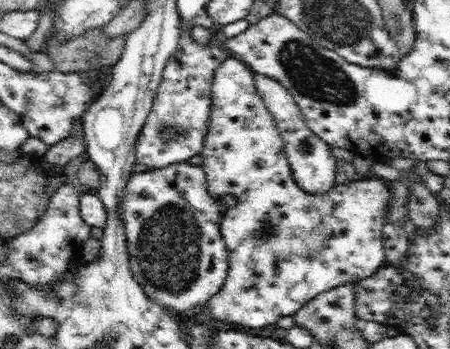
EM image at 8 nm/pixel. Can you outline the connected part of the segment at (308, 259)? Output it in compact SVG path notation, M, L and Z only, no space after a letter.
M233 55L228 56L215 70L211 86L212 112L210 115L210 128L208 128L208 136L204 140L204 148L202 148L201 152L201 157L204 160L202 168L206 172L208 193L216 201L222 201L226 196L232 196L235 200L234 206L225 210L220 224L222 238L228 251L229 272L222 288L207 302L207 308L209 308L207 313L210 318L218 320L218 322L236 324L240 328L262 328L262 326L277 323L282 316L292 316L306 302L312 300L315 296L321 295L322 292L332 290L332 288L344 283L354 283L374 275L386 262L382 228L384 226L384 212L386 212L386 207L391 202L391 188L386 186L384 182L373 178L356 177L353 180L347 180L343 184L334 186L326 194L309 194L299 188L292 176L280 129L278 129L278 125L276 125L273 116L269 113L255 87L254 75L253 70L244 61Z

